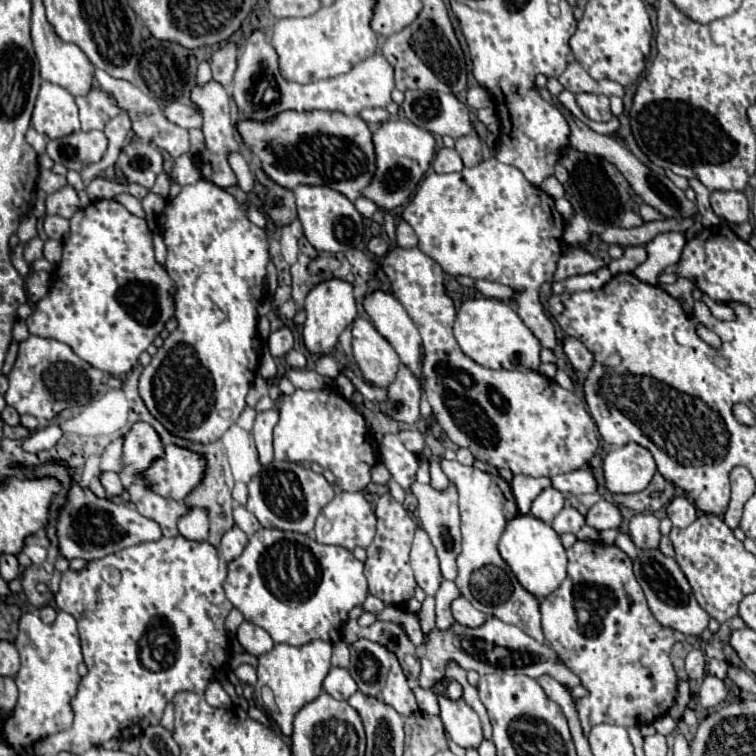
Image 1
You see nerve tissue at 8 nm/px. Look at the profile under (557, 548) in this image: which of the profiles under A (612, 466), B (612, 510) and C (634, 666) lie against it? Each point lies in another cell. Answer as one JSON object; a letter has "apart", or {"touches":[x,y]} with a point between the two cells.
{"A":"apart","B":"apart","C":{"touches":[563,580]}}

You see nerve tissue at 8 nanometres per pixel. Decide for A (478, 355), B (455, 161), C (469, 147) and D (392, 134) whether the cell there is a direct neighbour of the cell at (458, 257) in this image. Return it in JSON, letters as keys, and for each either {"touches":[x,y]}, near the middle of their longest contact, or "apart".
{"A":{"touches":[529,328]},"B":{"touches":[446,172]},"C":{"touches":[475,164]},"D":{"touches":[416,189]}}

